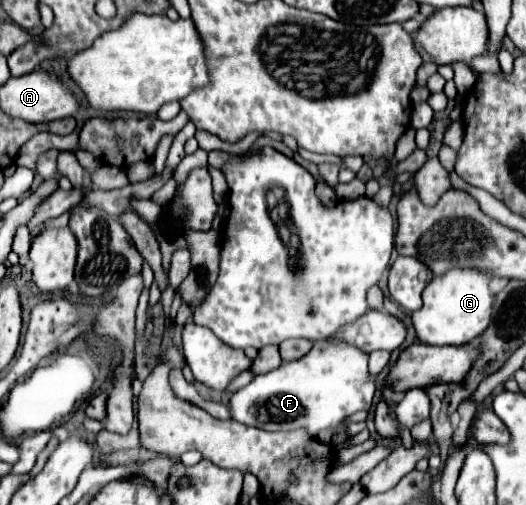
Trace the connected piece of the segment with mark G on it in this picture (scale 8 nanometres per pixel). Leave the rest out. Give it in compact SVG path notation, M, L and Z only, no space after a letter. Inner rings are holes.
M452 268L444 276L436 276L422 292L424 306L412 314L416 336L432 346L462 346L478 338L492 318L492 292L488 288L492 276L474 268Z

